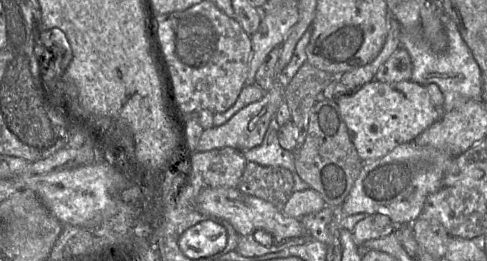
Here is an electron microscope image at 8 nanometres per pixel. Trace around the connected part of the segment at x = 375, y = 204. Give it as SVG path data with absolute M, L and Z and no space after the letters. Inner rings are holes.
M411 141L396 146L381 158L365 161L349 195L338 209L339 217L385 213L395 226L413 224L423 215L427 196L441 186L453 157L447 151Z

